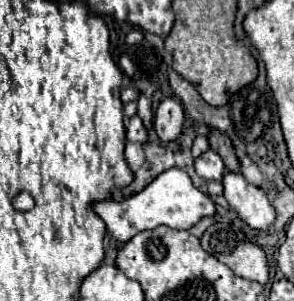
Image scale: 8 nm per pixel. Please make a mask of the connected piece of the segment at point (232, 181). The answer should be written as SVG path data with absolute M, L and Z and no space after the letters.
M227 172L223 176L223 186L229 208L235 210L249 228L267 230L275 222L275 210L269 204L265 192L249 184L241 174Z

